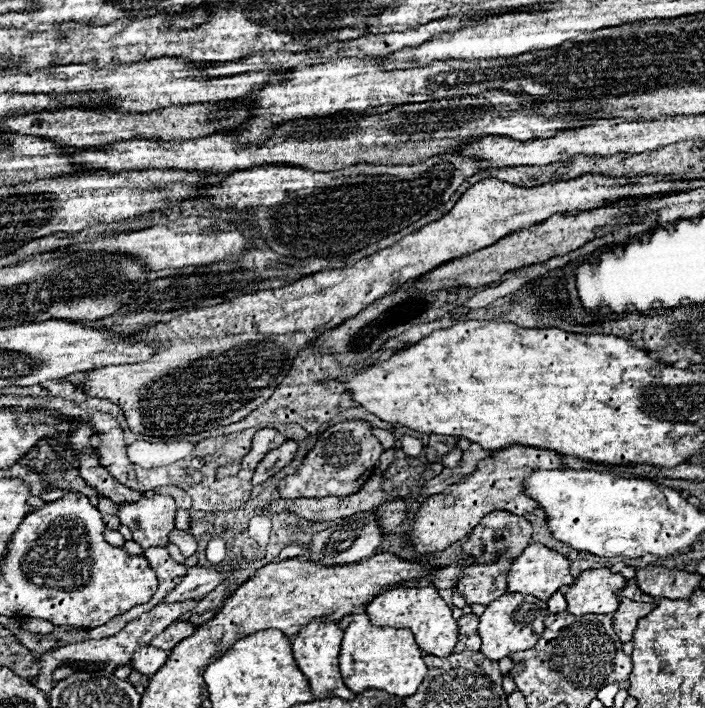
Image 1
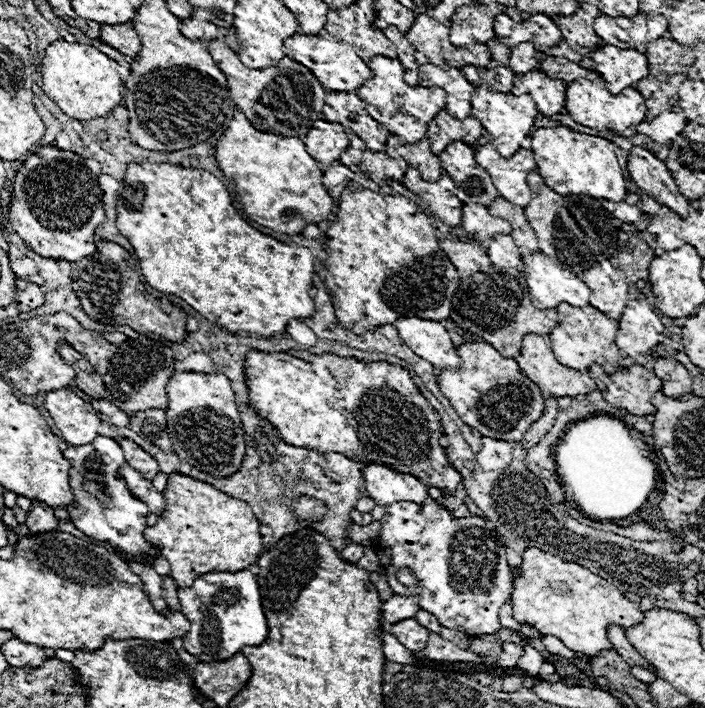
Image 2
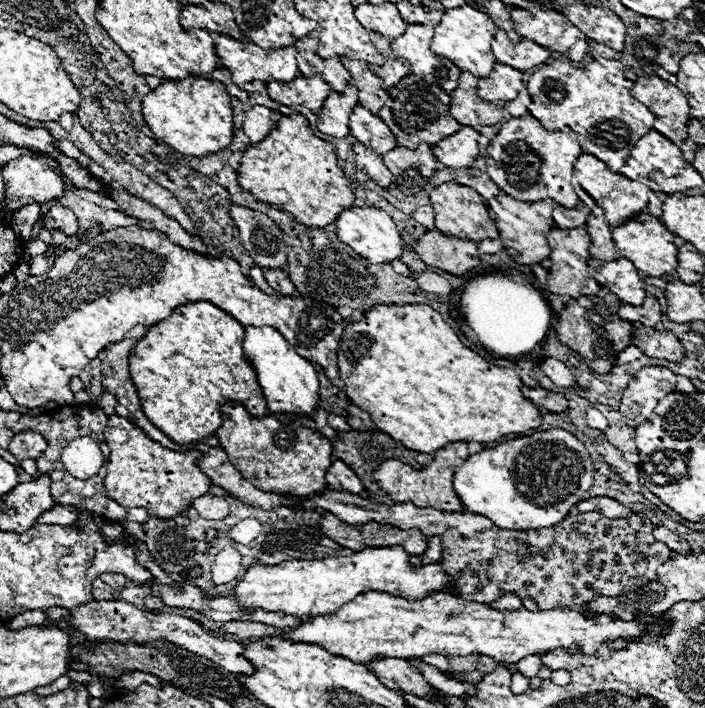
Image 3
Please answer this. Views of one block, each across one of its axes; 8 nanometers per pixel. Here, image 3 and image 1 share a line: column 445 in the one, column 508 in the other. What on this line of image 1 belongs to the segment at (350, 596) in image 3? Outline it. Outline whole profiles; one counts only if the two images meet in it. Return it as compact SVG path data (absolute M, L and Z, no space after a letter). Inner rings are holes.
M530 544L508 572L508 592L530 594L548 600L562 586L572 584L570 560L542 544Z

